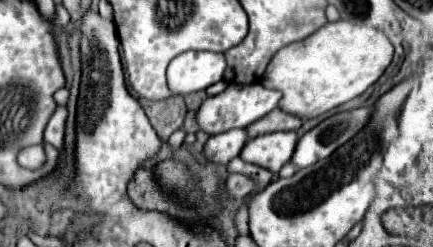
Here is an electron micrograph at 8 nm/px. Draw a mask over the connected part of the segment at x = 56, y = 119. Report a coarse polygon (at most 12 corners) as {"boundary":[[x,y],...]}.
{"boundary":[[58,106],[46,126],[44,140],[62,150],[66,106]]}

